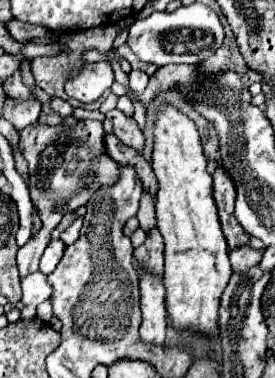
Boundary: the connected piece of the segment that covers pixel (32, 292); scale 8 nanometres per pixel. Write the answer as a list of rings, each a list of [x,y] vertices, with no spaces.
[[[36,271],[22,279],[22,317],[36,317],[36,309],[52,295],[52,287],[46,283],[46,275]]]

